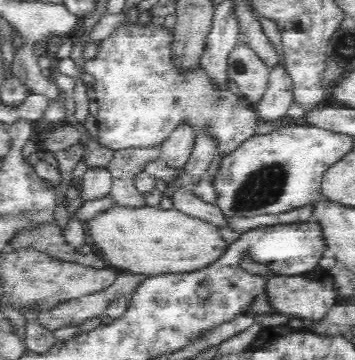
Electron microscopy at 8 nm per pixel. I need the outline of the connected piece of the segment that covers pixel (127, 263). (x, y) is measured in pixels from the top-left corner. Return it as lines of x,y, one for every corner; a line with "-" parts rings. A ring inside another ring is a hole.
114,205
86,220
85,235
90,237
108,266
132,274
156,276
196,270
214,262
227,246
216,225
176,210

